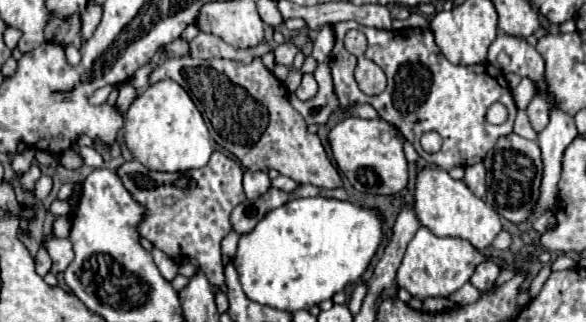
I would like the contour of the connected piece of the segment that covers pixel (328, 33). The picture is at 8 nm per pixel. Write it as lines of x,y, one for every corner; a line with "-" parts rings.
323,26
313,42
313,58
317,62
329,62
333,46
335,46
335,32
331,26

